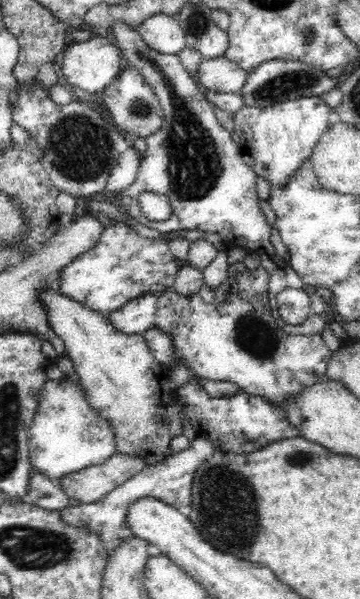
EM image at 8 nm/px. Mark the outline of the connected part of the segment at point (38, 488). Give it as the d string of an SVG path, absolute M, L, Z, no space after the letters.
M33 469L30 473L30 488L22 502L60 512L68 506L69 499L58 482L48 480Z

